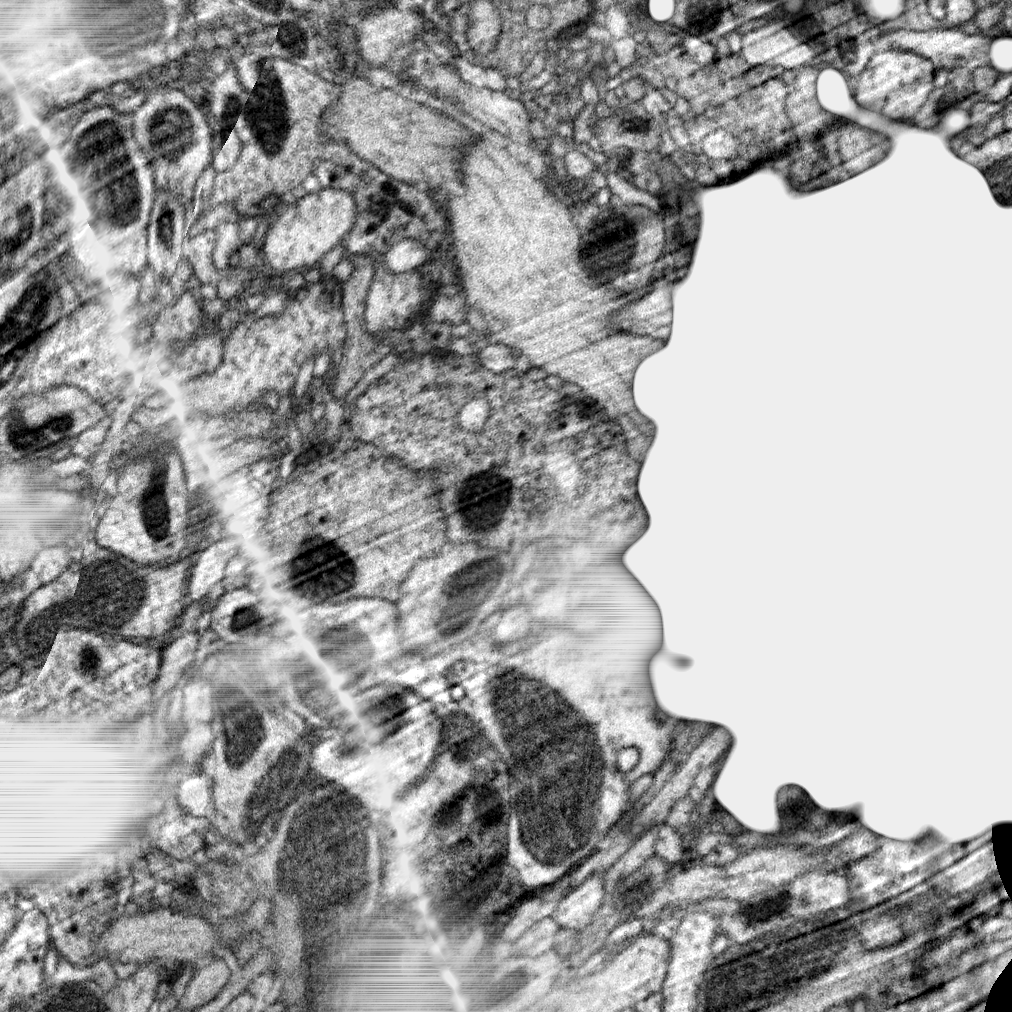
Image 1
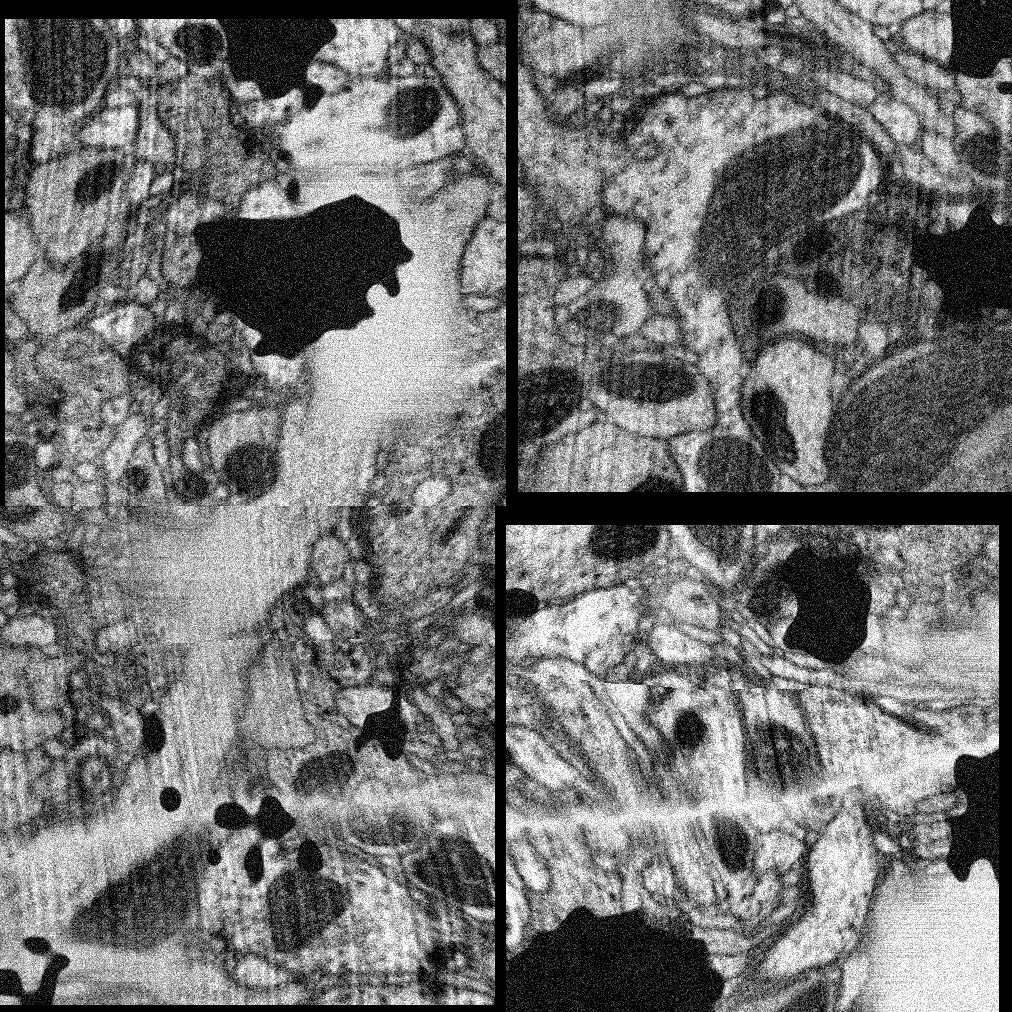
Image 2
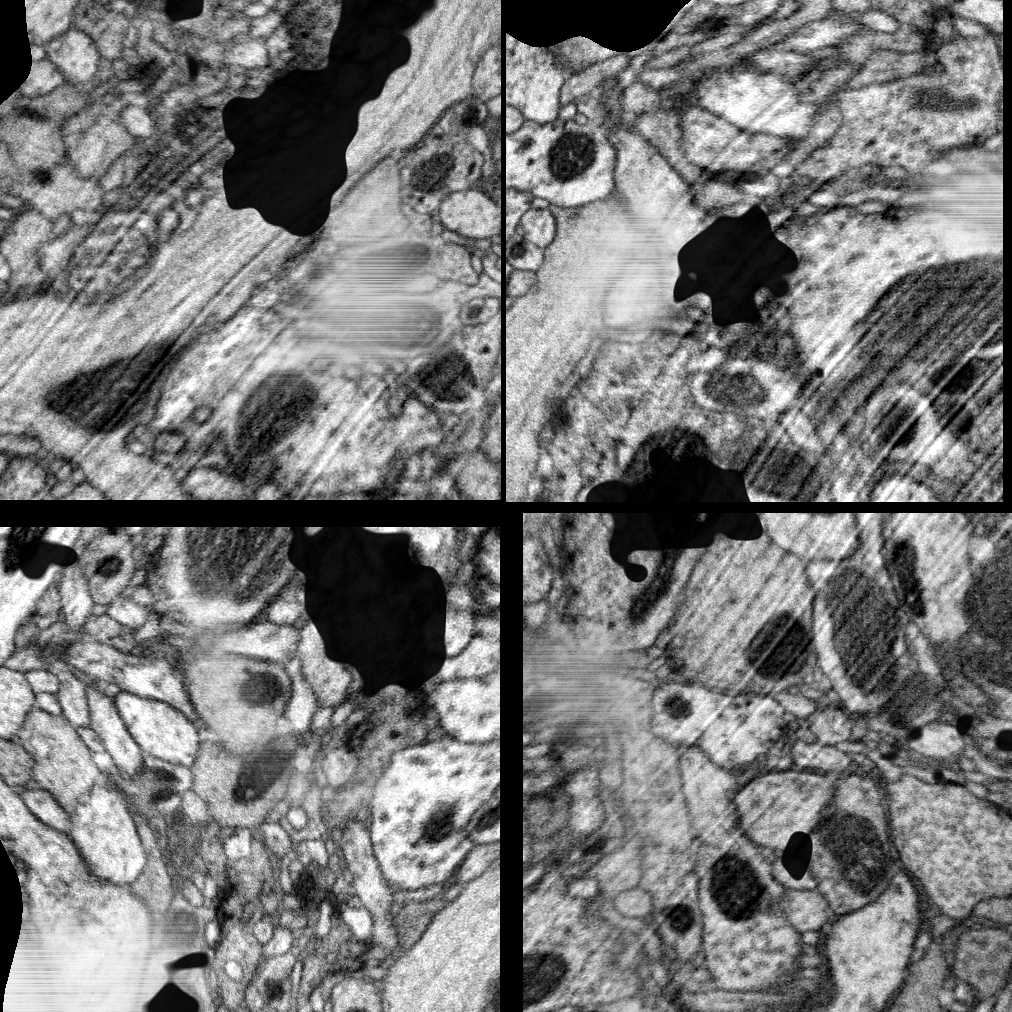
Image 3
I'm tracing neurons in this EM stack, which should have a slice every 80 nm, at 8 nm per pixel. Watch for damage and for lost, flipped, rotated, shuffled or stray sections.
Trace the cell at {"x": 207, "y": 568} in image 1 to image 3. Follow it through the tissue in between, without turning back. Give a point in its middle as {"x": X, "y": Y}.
{"x": 827, "y": 758}

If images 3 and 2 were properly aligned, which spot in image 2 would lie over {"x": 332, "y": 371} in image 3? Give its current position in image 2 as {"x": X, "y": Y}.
{"x": 341, "y": 871}

